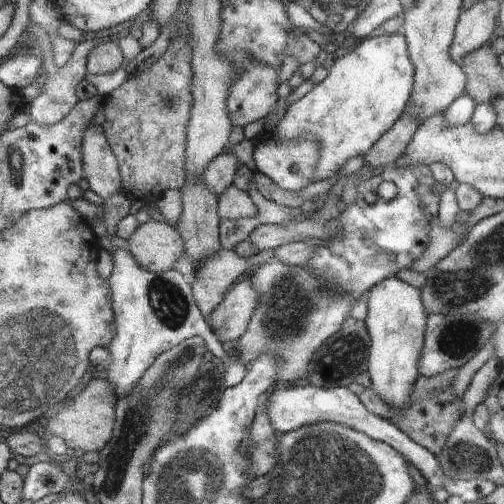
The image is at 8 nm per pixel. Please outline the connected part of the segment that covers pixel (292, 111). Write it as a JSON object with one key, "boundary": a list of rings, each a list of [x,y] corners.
{"boundary":[[[400,32],[364,40],[353,52],[346,52],[329,63],[329,67],[330,72],[326,78],[316,84],[306,96],[290,104],[284,118],[270,134],[276,137],[279,143],[295,137],[305,137],[308,133],[314,134],[321,144],[321,158],[317,165],[317,177],[320,181],[336,174],[352,156],[366,155],[371,151],[395,125],[396,120],[408,110],[415,89],[415,64],[411,60],[407,38]]]}

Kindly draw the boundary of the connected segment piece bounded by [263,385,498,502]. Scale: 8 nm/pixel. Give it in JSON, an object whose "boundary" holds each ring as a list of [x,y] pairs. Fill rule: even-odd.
{"boundary":[[[292,385],[291,387],[278,387],[275,391],[272,391],[267,398],[263,397],[263,408],[267,418],[271,422],[272,429],[275,430],[276,434],[284,434],[289,431],[294,431],[295,429],[304,427],[305,425],[310,425],[313,423],[318,423],[321,421],[332,421],[334,423],[341,423],[342,425],[347,425],[352,429],[356,429],[359,432],[366,433],[368,437],[377,439],[378,441],[383,441],[385,444],[391,445],[392,448],[396,448],[397,452],[400,452],[406,459],[420,471],[422,476],[428,482],[428,486],[432,492],[437,489],[446,489],[449,496],[458,495],[465,502],[474,501],[479,497],[484,497],[490,495],[495,489],[498,483],[490,481],[486,477],[477,477],[474,479],[454,479],[451,475],[444,473],[439,466],[437,456],[430,453],[427,449],[419,446],[416,442],[413,442],[402,429],[399,429],[392,422],[380,417],[376,413],[372,413],[370,409],[364,406],[363,402],[359,400],[359,396],[351,392],[348,387],[335,387],[322,389],[316,386],[301,386]]]}

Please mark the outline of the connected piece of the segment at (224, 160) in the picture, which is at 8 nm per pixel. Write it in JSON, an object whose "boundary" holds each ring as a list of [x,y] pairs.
{"boundary":[[[228,144],[224,151],[208,164],[202,176],[206,189],[218,198],[232,186],[235,174],[241,166],[231,147]]]}

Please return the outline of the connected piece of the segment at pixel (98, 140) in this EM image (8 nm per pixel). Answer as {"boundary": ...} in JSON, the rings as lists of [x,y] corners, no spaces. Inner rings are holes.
{"boundary":[[[90,125],[83,135],[83,162],[86,182],[103,202],[122,190],[119,167],[107,144],[105,126]]]}

